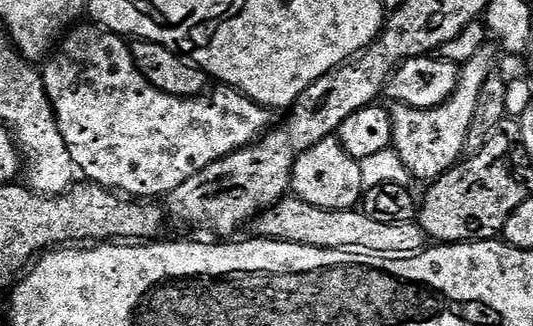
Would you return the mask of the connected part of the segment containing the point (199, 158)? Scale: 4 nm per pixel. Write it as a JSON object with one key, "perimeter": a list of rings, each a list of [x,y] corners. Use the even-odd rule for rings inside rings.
{"perimeter":[[[99,25],[87,26],[77,26],[75,29],[69,30],[59,40],[58,46],[51,52],[50,58],[42,67],[44,88],[56,114],[58,129],[62,133],[62,141],[66,141],[66,149],[70,149],[70,157],[74,161],[77,172],[87,182],[96,183],[99,187],[107,187],[110,191],[123,193],[125,196],[135,197],[140,201],[156,201],[161,198],[159,195],[162,195],[162,197],[170,196],[174,189],[178,189],[178,185],[190,181],[190,177],[194,177],[194,173],[206,169],[206,165],[214,165],[214,161],[234,153],[237,147],[248,147],[269,130],[269,108],[260,106],[253,99],[247,99],[235,87],[220,85],[217,86],[217,91],[212,89],[203,95],[196,95],[192,99],[174,97],[170,93],[162,93],[158,89],[154,89],[154,85],[150,85],[150,81],[146,81],[146,77],[142,77],[142,73],[136,68],[136,62],[132,59],[131,46],[121,36],[114,35],[111,31],[106,31]]]}

